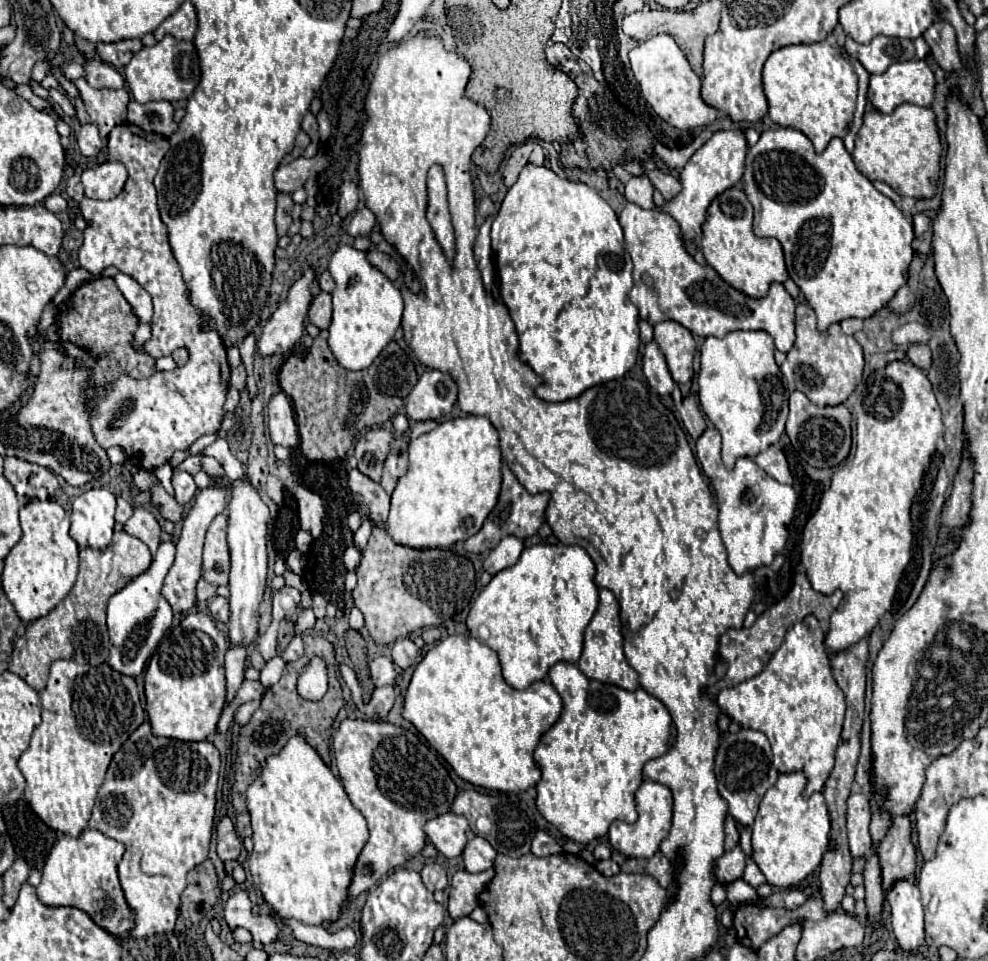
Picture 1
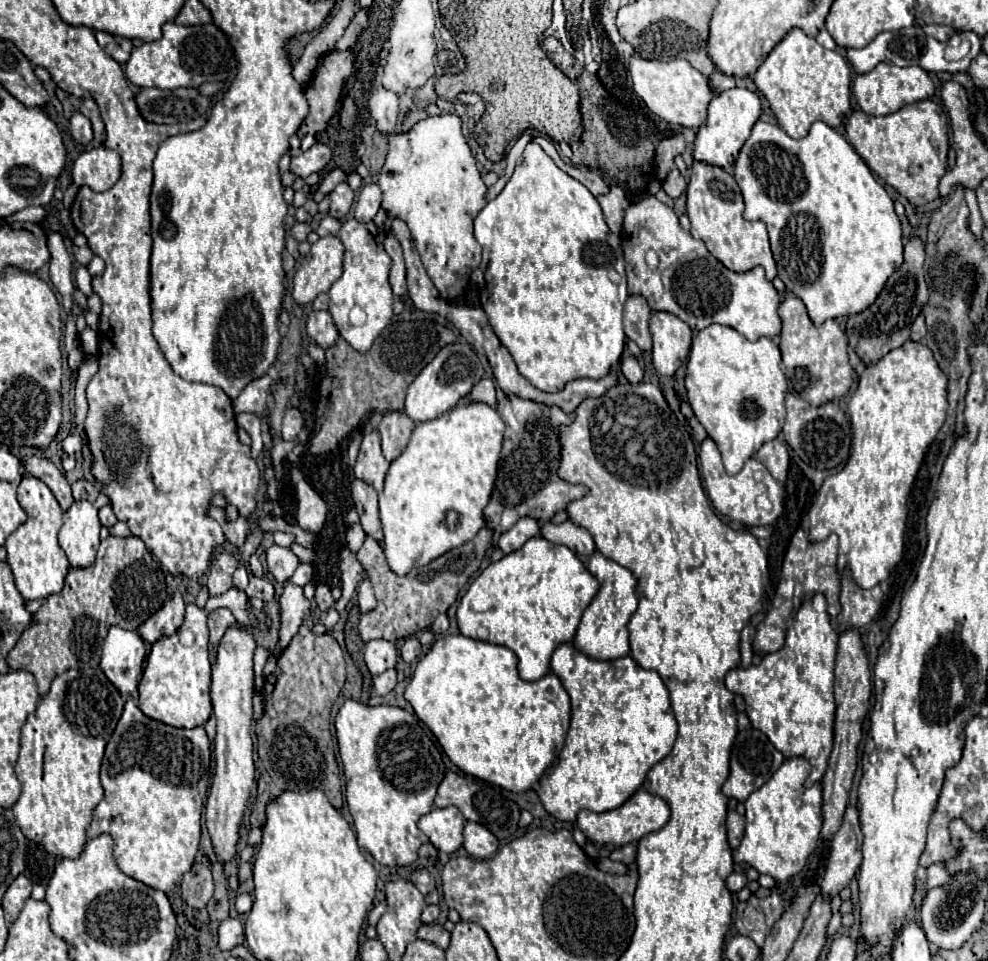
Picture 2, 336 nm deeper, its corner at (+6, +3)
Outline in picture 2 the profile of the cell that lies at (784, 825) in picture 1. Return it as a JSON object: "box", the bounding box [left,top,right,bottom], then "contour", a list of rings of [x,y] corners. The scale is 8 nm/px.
{"box":[732,759,822,881],"contour":[[[786,759],[780,771],[746,799],[746,831],[740,847],[732,853],[734,863],[750,865],[776,881],[788,881],[808,865],[822,829],[822,787],[820,783],[814,783],[810,789],[804,787],[808,773],[810,765],[806,759]]]}

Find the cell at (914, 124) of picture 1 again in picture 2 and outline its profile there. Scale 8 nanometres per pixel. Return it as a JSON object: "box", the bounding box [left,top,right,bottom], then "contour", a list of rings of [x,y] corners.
{"box":[846,101,948,205],"contour":[[[916,101],[892,115],[874,117],[854,111],[846,125],[846,139],[864,159],[870,171],[910,205],[926,205],[940,197],[938,181],[946,171],[948,153],[948,117],[944,109],[930,101]]]}

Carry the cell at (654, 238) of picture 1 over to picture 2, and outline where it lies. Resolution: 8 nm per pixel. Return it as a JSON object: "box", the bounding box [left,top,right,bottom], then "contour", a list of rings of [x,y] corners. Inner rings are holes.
{"box":[622,195,782,341],"contour":[[[654,195],[630,205],[626,209],[624,217],[624,229],[622,229],[622,249],[624,249],[624,259],[626,259],[626,275],[628,275],[628,293],[630,295],[640,295],[646,299],[648,307],[652,311],[668,311],[676,317],[680,317],[692,331],[702,331],[712,323],[718,325],[728,325],[734,327],[738,333],[742,333],[746,339],[756,341],[758,337],[774,337],[780,335],[782,329],[782,319],[778,317],[778,305],[780,305],[780,295],[774,289],[774,285],[766,279],[762,267],[754,267],[752,271],[746,273],[734,273],[728,271],[716,257],[710,255],[706,245],[700,239],[694,239],[690,233],[686,233],[678,217],[670,207],[660,203]],[[646,251],[656,251],[660,257],[658,267],[652,271],[648,269],[644,261]]]}

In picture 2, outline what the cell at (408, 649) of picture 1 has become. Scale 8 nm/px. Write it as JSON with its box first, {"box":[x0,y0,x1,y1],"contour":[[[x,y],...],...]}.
{"box":[400,637,422,663],"contour":[[[416,637],[404,639],[404,643],[402,643],[402,647],[400,647],[400,655],[402,655],[402,659],[404,659],[406,663],[412,663],[412,661],[420,655],[420,651],[422,651],[422,647],[420,647],[420,641],[418,641]]]}

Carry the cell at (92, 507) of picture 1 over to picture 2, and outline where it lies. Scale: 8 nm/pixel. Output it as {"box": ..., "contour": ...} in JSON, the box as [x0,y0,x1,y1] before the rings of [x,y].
{"box":[58,501,100,567],"contour":[[[74,501],[64,513],[64,525],[58,533],[60,547],[72,567],[90,567],[100,545],[98,509],[90,501]]]}

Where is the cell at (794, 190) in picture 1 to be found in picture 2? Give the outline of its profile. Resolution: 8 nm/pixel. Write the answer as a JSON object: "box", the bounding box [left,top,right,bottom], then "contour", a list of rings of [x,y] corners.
{"box":[734,121,902,327],"contour":[[[758,121],[740,149],[734,173],[744,195],[744,219],[764,221],[770,235],[778,277],[808,309],[816,327],[826,319],[868,309],[896,265],[902,265],[902,229],[894,201],[876,181],[868,165],[836,129],[816,121],[804,139],[792,139],[780,125]]]}

